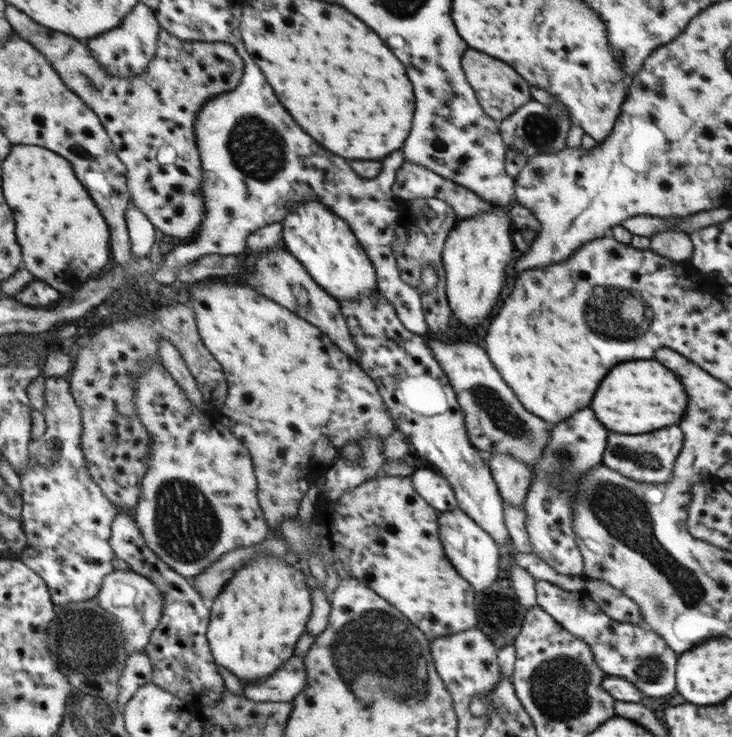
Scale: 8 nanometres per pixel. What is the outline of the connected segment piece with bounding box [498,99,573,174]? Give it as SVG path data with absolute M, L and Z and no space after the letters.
M534 99L522 105L510 117L498 122L503 142L508 146L508 174L518 174L526 164L526 162L510 162L512 156L526 160L539 154L548 154L566 148L566 137L572 125L560 107L549 107Z

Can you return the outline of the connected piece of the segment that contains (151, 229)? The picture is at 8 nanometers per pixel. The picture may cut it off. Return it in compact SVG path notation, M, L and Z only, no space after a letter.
M134 202L129 206L127 217L134 254L142 258L151 256L150 252L154 250L158 242L158 227Z

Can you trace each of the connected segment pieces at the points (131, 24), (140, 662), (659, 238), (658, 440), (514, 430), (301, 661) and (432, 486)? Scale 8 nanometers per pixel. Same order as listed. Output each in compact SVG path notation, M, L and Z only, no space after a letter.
M141 3L132 14L127 16L127 20L118 29L112 29L110 33L104 33L100 37L90 38L87 42L101 63L115 75L137 77L147 71L154 60L159 49L162 27L157 11Z
M147 651L134 652L129 658L123 678L120 679L119 703L126 708L127 704L144 685L153 682L154 675L154 661Z
M668 230L655 234L651 238L650 250L676 262L691 260L692 242L684 231Z
M679 425L665 426L664 430L644 433L642 436L618 434L612 432L612 440L608 440L606 454L602 464L619 471L624 478L644 484L666 484L675 477L674 466L686 441L686 435Z
M429 339L428 343L444 372L448 372L448 379L458 395L460 406L467 412L467 429L474 446L486 455L495 453L513 456L520 462L531 464L534 472L535 464L551 440L551 425L518 402L515 391L507 386L506 380L491 362L486 348L470 342L444 344Z
M292 656L271 677L260 682L245 682L246 694L256 702L292 702L307 686L305 656Z
M415 469L410 476L415 490L440 513L459 508L454 488L434 469Z

